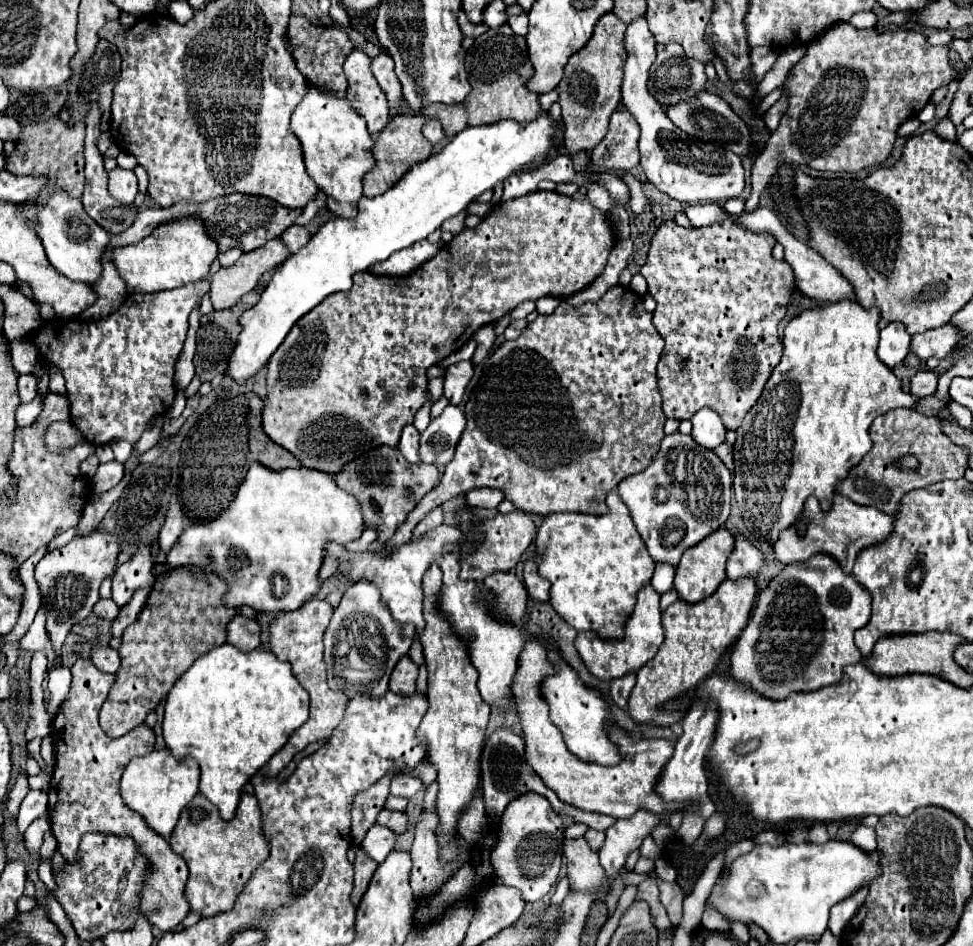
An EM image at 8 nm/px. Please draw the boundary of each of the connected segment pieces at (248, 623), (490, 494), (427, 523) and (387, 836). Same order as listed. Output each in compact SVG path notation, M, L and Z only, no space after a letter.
M237 615L227 625L227 643L239 647L243 653L261 645L261 625L257 619L247 619Z
M473 489L471 493L465 495L467 497L467 503L473 505L473 507L497 507L505 497L503 497L503 491L499 489Z
M441 507L439 509L433 509L417 527L415 527L415 531L413 531L413 537L421 537L423 533L427 533L429 529L435 529L435 527L439 527L443 523L443 511L441 511Z
M373 825L367 837L363 839L365 853L377 863L381 863L395 849L395 845L397 845L397 833L393 833L383 825Z

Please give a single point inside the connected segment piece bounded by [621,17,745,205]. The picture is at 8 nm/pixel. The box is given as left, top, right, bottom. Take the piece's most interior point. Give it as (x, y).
(690, 171)

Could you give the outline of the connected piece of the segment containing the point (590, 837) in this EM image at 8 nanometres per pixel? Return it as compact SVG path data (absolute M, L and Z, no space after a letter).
M589 828L584 834L584 837L592 849L599 851L605 840L605 832Z

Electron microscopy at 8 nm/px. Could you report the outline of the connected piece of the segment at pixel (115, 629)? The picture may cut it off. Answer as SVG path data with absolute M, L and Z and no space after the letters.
M139 587L135 591L135 595L131 597L131 601L121 607L117 619L111 625L111 637L121 637L123 631L125 631L125 627L131 625L139 617L139 613L141 613L141 609L143 609L143 605L147 601L149 591L151 591L151 587Z

